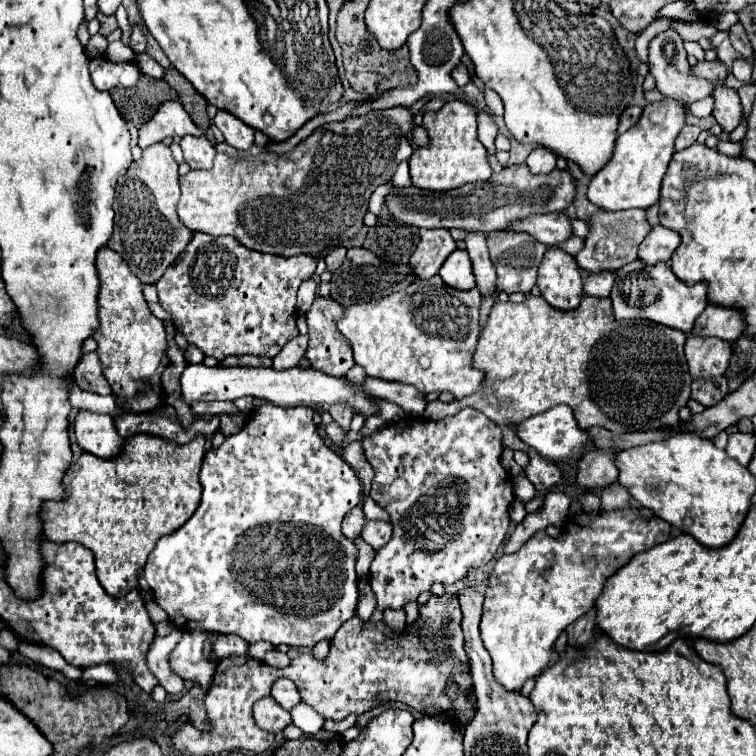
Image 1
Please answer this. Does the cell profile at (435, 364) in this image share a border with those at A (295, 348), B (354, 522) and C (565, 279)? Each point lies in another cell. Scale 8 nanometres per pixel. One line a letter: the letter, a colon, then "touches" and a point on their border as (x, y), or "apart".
A: apart
B: apart
C: apart

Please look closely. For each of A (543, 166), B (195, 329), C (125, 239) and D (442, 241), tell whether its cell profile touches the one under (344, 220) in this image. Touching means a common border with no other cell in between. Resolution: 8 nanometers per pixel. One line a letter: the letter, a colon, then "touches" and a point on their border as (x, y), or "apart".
A: apart
B: touches (253, 248)
C: touches (176, 206)
D: apart

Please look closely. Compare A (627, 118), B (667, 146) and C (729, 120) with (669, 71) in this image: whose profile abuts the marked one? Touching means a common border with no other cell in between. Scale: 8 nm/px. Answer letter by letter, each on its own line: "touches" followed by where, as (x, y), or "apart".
A: apart
B: touches (676, 99)
C: touches (714, 88)

